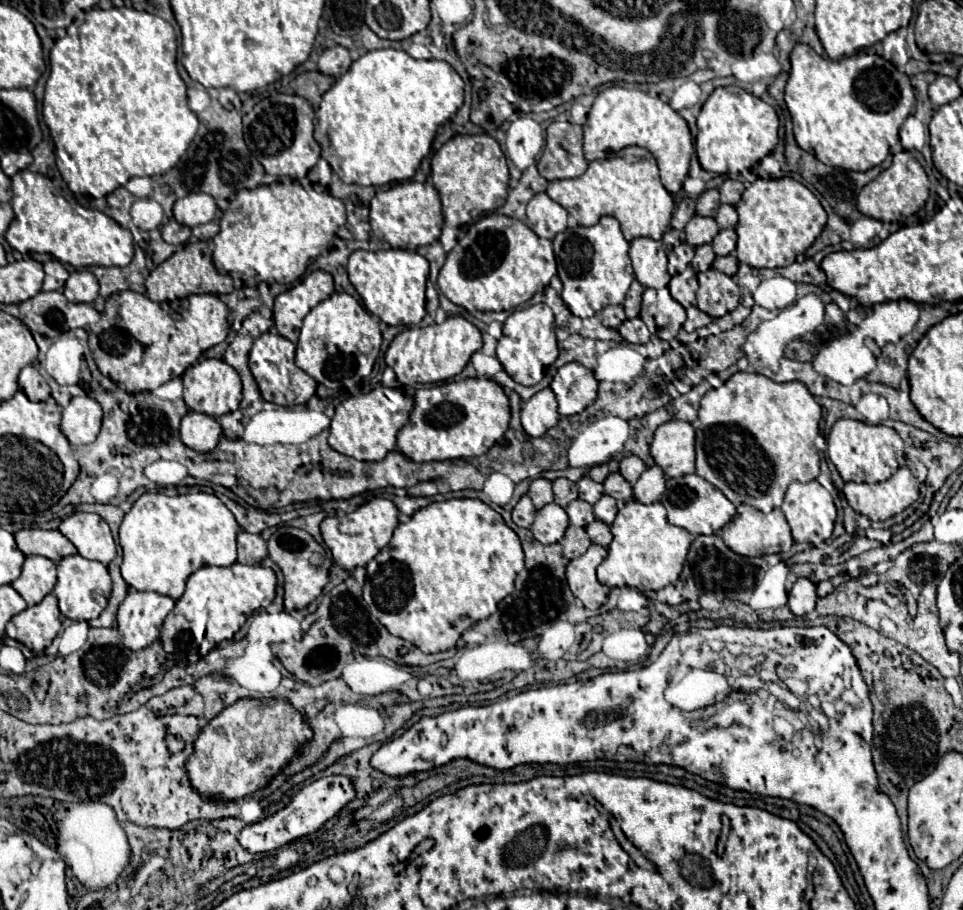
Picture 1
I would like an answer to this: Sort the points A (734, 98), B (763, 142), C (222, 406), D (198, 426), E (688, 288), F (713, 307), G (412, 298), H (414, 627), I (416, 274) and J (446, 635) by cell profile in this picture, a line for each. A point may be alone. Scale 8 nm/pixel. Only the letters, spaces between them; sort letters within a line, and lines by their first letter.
A B
C
D
E
F
G I
H J

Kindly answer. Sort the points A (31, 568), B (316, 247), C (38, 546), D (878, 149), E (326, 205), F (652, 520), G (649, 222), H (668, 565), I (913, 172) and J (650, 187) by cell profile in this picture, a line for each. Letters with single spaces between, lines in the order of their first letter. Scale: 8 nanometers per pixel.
A
B E
C
D
F H
G J
I

